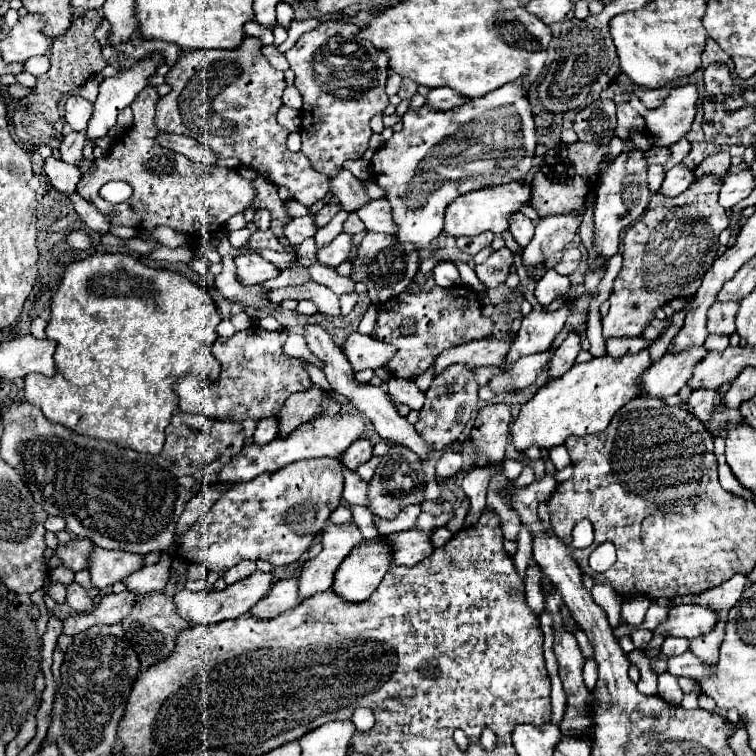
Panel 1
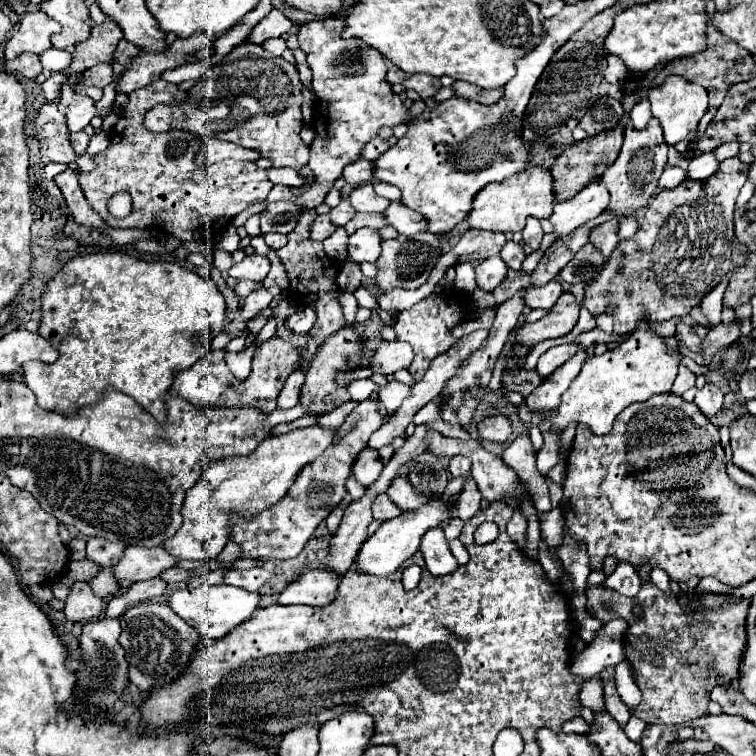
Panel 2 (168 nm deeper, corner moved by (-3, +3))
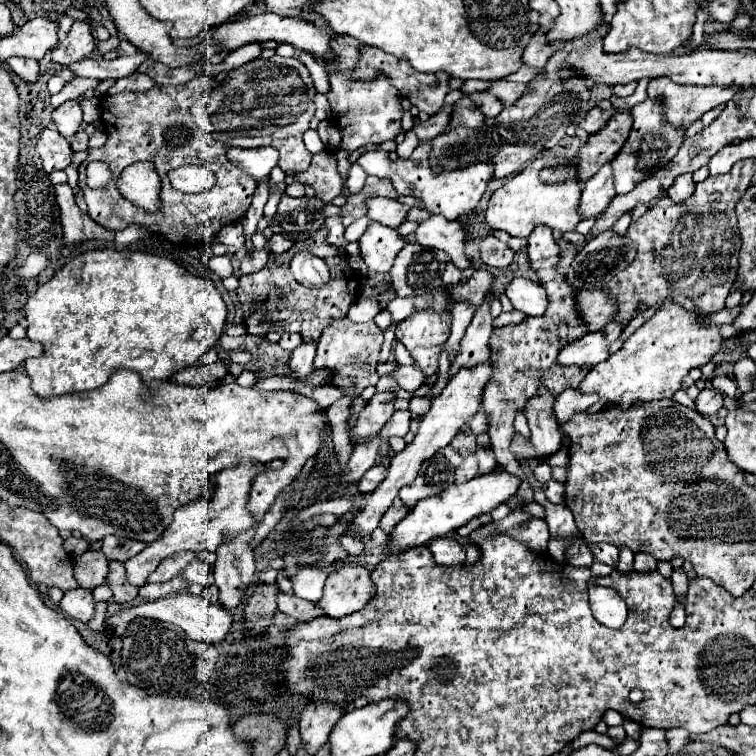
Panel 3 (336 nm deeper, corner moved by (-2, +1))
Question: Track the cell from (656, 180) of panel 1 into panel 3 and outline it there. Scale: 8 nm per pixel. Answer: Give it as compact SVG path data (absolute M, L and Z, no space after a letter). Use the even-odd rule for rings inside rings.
M680 175L680 179L676 179L674 185L668 189L668 197L672 201L684 201L694 193L694 187L696 187L696 183L694 183L692 175Z

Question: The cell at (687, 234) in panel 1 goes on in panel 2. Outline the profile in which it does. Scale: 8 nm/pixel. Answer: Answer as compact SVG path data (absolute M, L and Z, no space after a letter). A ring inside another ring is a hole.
M731 157L731 159L725 159L725 161L721 161L721 165L719 165L719 169L717 169L717 175L711 175L709 179L705 179L705 181L683 181L679 187L675 187L675 189L665 189L665 191L661 191L659 195L657 195L657 199L653 199L651 201L651 205L647 207L647 211L645 211L645 215L643 215L643 221L641 221L641 227L639 227L639 231L631 237L631 239L627 239L627 241L623 241L623 243L619 243L617 247L615 247L615 251L611 253L611 257L609 257L609 263L603 267L603 271L601 271L601 275L597 277L597 279L593 279L591 283L586 284L585 293L584 293L584 306L589 310L589 312L595 316L601 313L605 313L607 308L611 305L615 308L615 313L613 313L613 319L615 319L615 327L617 327L617 335L621 335L621 333L633 333L635 331L635 327L637 327L637 323L641 321L641 319L649 319L649 323L661 323L661 321L667 321L667 319L671 319L671 317L681 317L681 315L687 315L695 305L699 305L699 301L721 281L721 277L725 275L725 271L729 271L731 269L731 245L733 245L733 205L735 205L735 199L737 199L737 195L739 195L739 191L741 191L741 187L743 187L743 183L747 181L747 167L749 165L745 165L745 163L741 163L739 161L739 157Z

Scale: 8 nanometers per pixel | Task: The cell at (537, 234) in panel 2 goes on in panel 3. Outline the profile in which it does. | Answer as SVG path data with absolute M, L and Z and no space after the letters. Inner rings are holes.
M536 225L532 235L528 237L526 245L530 267L536 271L540 283L544 285L548 293L548 309L540 317L526 317L518 325L506 325L494 329L490 337L490 349L492 349L492 379L484 389L482 407L488 413L490 419L490 441L494 447L494 455L500 459L500 453L504 453L510 447L510 441L514 437L514 417L518 411L524 409L530 397L538 393L540 383L548 383L546 389L550 389L554 395L560 395L564 389L578 389L580 381L590 369L568 369L556 363L556 357L568 341L576 341L576 337L584 337L584 333L590 333L584 325L582 317L576 309L576 291L566 283L566 275L560 275L556 271L560 263L560 247L556 245L552 237L552 229L546 225Z

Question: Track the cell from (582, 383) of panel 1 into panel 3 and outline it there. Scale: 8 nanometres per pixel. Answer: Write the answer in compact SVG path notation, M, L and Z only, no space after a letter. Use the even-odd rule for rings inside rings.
M664 301L660 309L628 337L622 349L612 353L608 361L592 367L578 391L598 393L602 399L622 407L630 407L636 401L672 397L682 387L690 369L710 363L712 357L722 351L722 343L724 337L720 335L720 327L706 327L702 313L688 311L674 301Z

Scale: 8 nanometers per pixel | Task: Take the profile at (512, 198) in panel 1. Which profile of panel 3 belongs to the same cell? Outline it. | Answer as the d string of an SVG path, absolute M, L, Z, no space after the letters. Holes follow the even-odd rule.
M544 155L532 161L522 173L510 177L504 187L500 187L486 209L486 223L492 229L502 229L512 237L528 237L536 225L548 225L560 231L574 231L582 221L578 215L578 203L582 185L576 179L578 159L564 159L558 155Z

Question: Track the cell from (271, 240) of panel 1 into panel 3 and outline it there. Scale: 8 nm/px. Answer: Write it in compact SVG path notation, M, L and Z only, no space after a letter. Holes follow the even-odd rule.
M272 235L268 243L270 243L270 253L274 253L274 255L280 255L292 247L292 241L286 239L284 235Z

